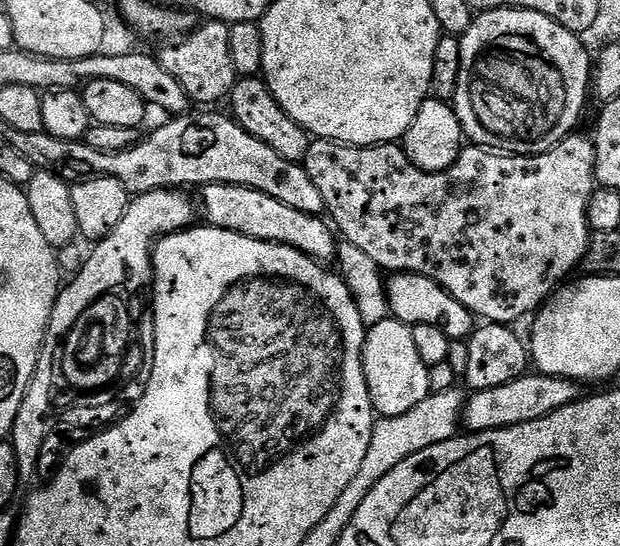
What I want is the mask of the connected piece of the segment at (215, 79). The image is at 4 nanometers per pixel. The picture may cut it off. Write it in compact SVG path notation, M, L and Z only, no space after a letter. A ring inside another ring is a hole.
M203 21L190 35L182 36L174 45L164 46L167 48L158 52L161 69L179 82L192 104L215 105L211 103L219 103L222 99L224 102L235 88L237 76L233 69L233 57L229 54L230 32L228 24Z

